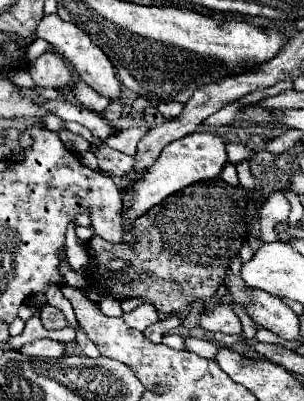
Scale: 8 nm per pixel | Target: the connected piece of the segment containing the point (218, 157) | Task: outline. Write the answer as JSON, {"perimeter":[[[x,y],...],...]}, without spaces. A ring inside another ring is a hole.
{"perimeter":[[[192,132],[180,140],[174,140],[164,146],[154,166],[146,170],[146,176],[142,178],[142,182],[134,182],[134,190],[126,194],[124,204],[130,206],[126,214],[130,214],[130,218],[138,218],[146,214],[152,206],[160,204],[170,194],[176,194],[190,184],[216,178],[226,164],[228,164],[228,154],[226,154],[226,142],[222,136],[216,136],[212,132]]]}

